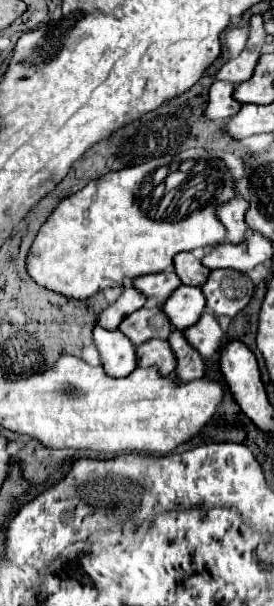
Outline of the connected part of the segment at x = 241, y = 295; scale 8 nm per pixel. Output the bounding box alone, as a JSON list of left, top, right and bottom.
[201,269,253,317]

